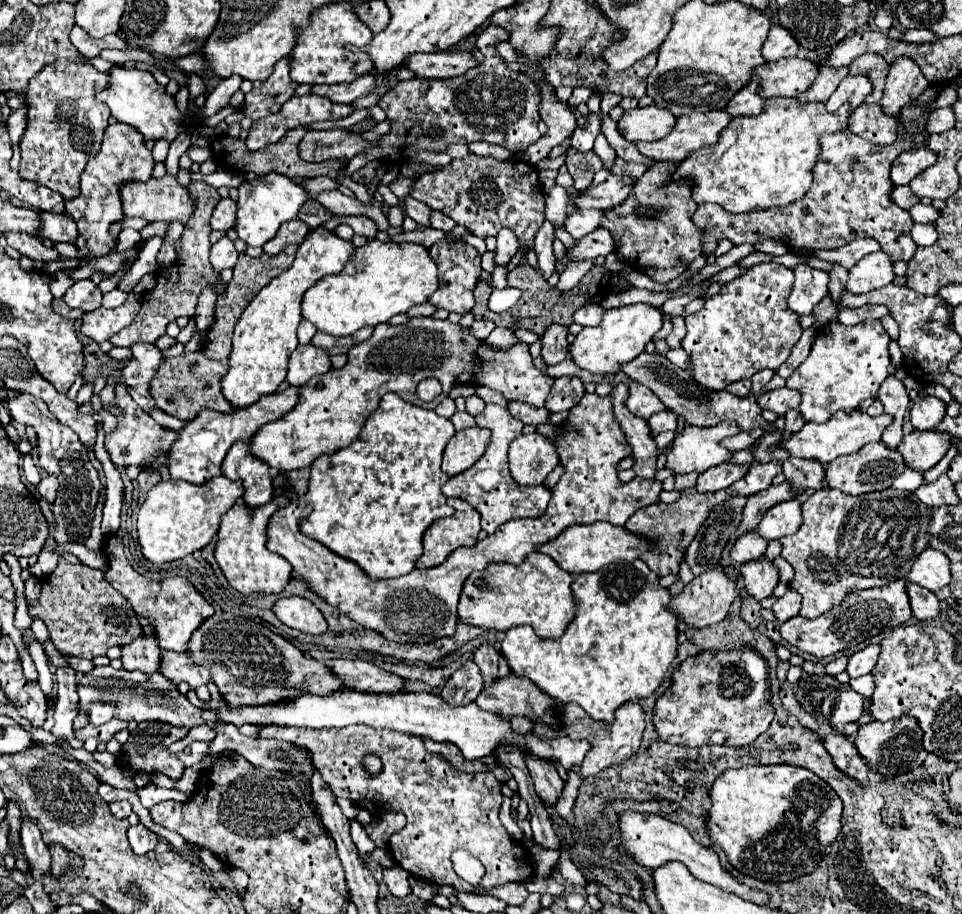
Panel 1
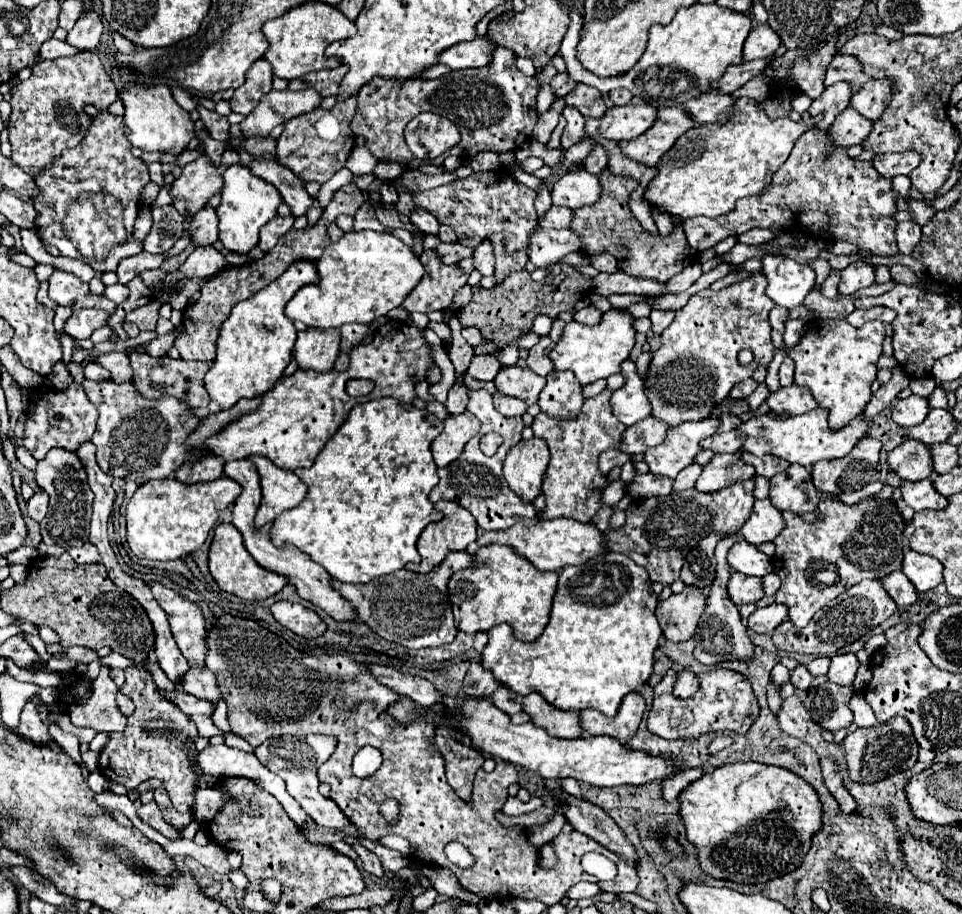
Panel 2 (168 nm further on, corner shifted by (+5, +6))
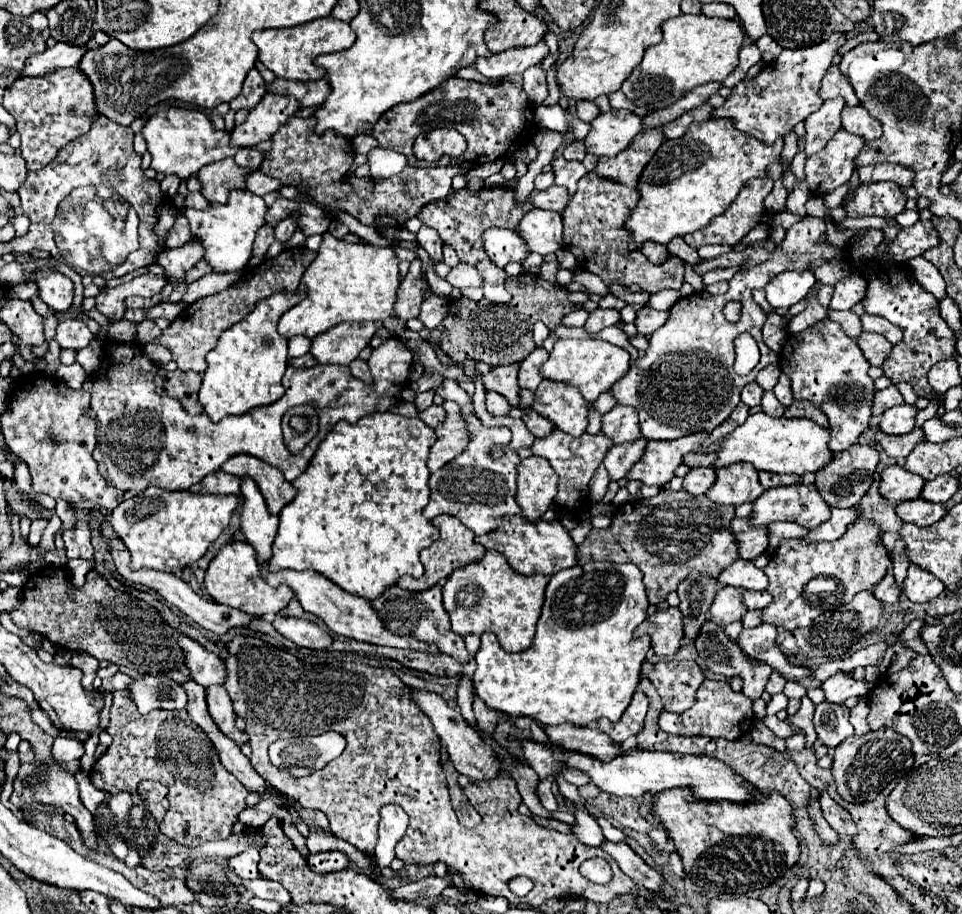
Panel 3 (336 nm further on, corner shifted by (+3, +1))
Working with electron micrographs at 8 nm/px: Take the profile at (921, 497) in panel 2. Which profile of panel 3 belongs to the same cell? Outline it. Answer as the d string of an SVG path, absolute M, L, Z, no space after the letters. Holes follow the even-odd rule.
M919 497L915 501L901 501L897 507L897 515L905 523L917 525L933 525L945 517L945 507L939 503L929 503L927 499Z

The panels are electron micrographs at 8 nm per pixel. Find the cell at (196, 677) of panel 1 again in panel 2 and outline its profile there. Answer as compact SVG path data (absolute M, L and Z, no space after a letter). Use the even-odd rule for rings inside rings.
M207 668L203 670L189 670L185 676L183 676L183 682L179 684L187 694L193 694L201 700L207 700L213 704L213 708L217 706L217 702L221 700L221 692L219 692L219 686L217 686L217 680L215 680L215 674Z

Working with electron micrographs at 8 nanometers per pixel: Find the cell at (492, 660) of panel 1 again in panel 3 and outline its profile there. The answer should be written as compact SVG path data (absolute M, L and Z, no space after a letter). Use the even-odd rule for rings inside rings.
M473 693L473 711L475 711L475 717L477 717L477 723L479 727L491 735L493 727L495 727L495 721L497 721L497 711L495 709L487 709L485 703L481 703L481 699Z

